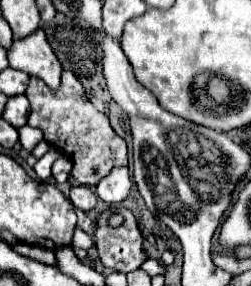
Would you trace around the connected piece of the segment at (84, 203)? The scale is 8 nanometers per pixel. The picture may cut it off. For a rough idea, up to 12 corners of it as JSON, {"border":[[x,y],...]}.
{"border":[[73,185],[69,199],[83,211],[97,203],[95,193],[85,185]]}

